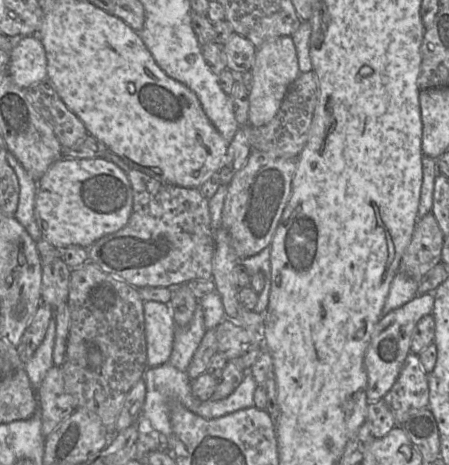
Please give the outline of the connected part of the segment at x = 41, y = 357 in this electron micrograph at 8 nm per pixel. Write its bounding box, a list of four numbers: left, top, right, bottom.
[24,317,56,390]

